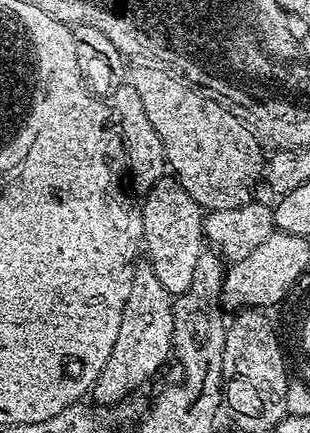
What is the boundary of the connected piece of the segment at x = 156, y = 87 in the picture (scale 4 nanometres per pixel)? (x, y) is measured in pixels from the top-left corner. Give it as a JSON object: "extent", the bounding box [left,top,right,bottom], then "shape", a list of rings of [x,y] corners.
{"extent":[132,65,264,212],"shape":[[[155,65],[147,66],[138,67],[135,71],[133,68],[132,82],[136,93],[140,93],[144,109],[148,113],[148,121],[152,121],[152,129],[160,133],[169,170],[174,170],[173,178],[207,212],[236,209],[251,202],[253,195],[250,194],[253,193],[258,179],[260,183],[264,175],[263,148],[258,147],[240,120],[222,109],[215,101],[201,96],[185,83],[176,81],[164,69]]]}

